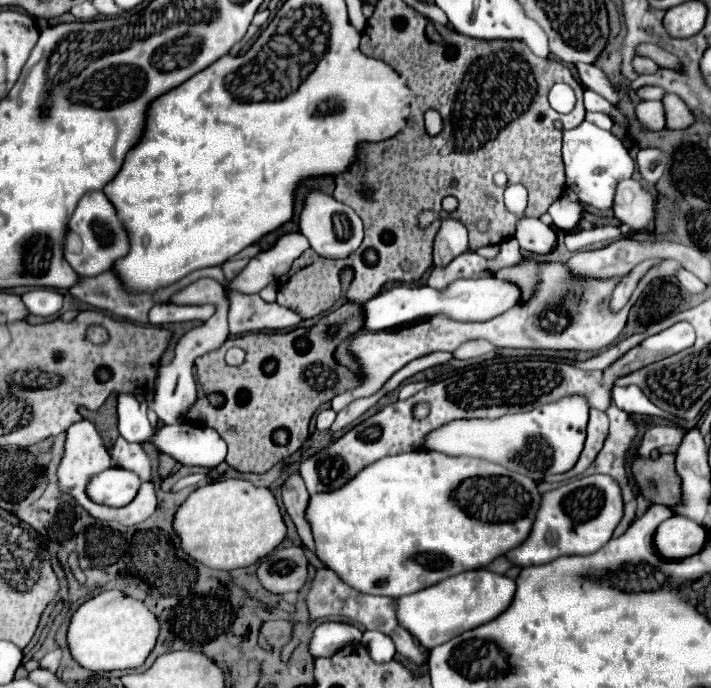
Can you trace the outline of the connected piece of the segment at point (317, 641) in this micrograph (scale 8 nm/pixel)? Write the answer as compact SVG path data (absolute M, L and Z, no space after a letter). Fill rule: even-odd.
M323 622L315 628L309 640L309 654L313 658L333 656L347 644L357 644L361 640L361 630L351 624L341 622Z

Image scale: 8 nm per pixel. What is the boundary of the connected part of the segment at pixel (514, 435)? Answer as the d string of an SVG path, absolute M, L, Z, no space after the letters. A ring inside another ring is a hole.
M563 396L523 414L505 414L495 420L471 418L451 420L429 432L423 448L437 450L449 456L481 458L513 472L525 474L535 482L545 476L563 474L575 466L585 442L585 426L589 418L589 400L585 396Z

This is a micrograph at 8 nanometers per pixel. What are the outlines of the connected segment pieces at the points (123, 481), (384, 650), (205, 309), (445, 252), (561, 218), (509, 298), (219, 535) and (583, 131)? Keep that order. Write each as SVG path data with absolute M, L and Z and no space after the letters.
M107 468L95 476L91 476L87 484L87 496L95 504L103 506L125 506L135 498L135 492L139 490L141 480L133 472L121 470L121 468Z
M371 630L371 632L363 632L363 640L361 640L363 646L367 646L373 662L377 664L383 664L383 662L389 662L393 658L391 654L391 638L377 632L377 630Z
M163 302L163 304L155 304L149 310L149 324L161 326L161 324L169 324L169 322L187 322L187 320L201 320L201 322L205 322L213 314L215 314L215 306L213 304L179 306L179 304Z
M445 218L441 222L437 236L435 236L433 264L435 266L447 266L459 254L469 252L467 248L469 248L467 228L463 228L463 224L455 218Z
M559 198L557 202L553 202L549 206L549 214L553 218L553 224L557 228L565 230L565 232L569 232L577 226L581 212L583 212L583 208L581 208L579 202L569 202L569 200L563 200L563 198Z
M479 278L479 280L455 280L447 288L437 290L431 286L417 286L409 288L403 284L391 286L383 292L379 292L375 298L367 300L363 304L363 328L365 330L391 330L399 328L411 322L419 322L433 316L447 316L451 320L461 322L485 322L507 308L515 306L521 300L521 292L515 284L503 282L499 278Z
M221 480L221 482L211 482L211 484L205 484L201 488L193 490L187 496L187 500L177 508L175 518L173 518L173 528L175 528L175 534L179 536L181 550L191 560L205 564L207 568L225 570L225 572L255 564L259 558L273 552L275 546L279 546L283 542L285 532L287 532L287 528L281 520L277 500L273 498L271 490L257 488L245 480Z
M583 122L577 128L563 132L563 162L565 186L573 190L581 202L587 202L599 210L611 208L617 182L623 178L631 178L635 168L633 158L629 156L623 142L591 122Z

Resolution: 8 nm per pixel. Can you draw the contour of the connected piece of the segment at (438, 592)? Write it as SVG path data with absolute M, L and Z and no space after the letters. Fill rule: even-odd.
M471 570L457 576L445 578L435 586L423 588L415 594L393 598L393 610L401 628L411 632L411 636L423 644L427 650L455 638L463 630L477 628L499 616L513 600L515 582L507 576L493 574L489 570Z

